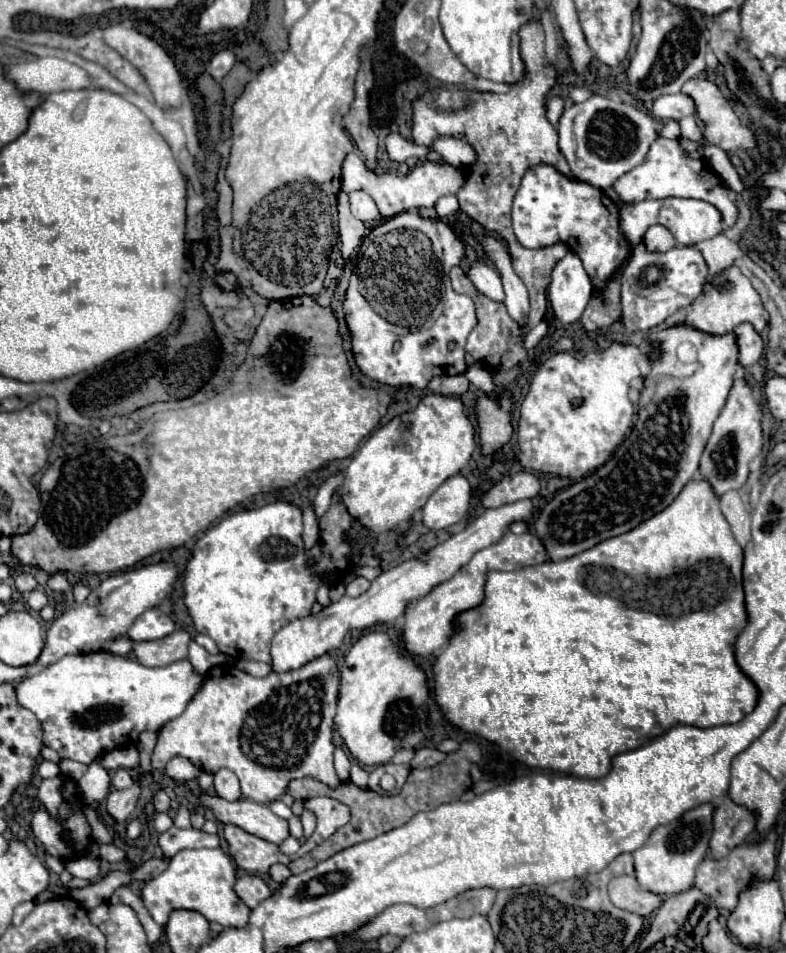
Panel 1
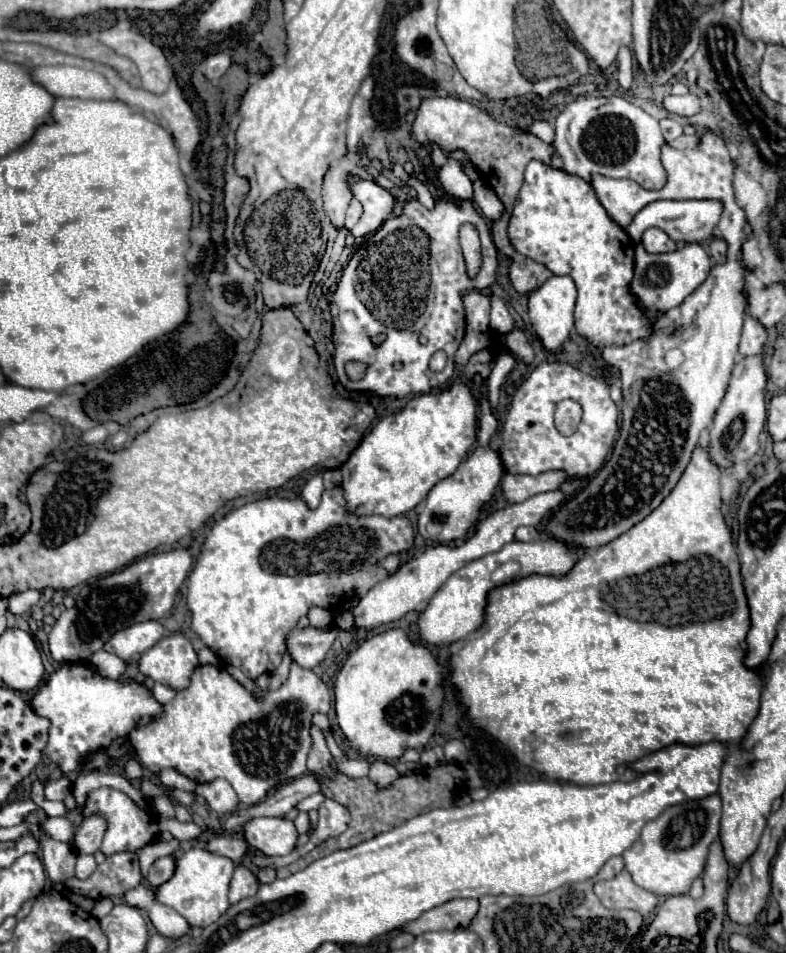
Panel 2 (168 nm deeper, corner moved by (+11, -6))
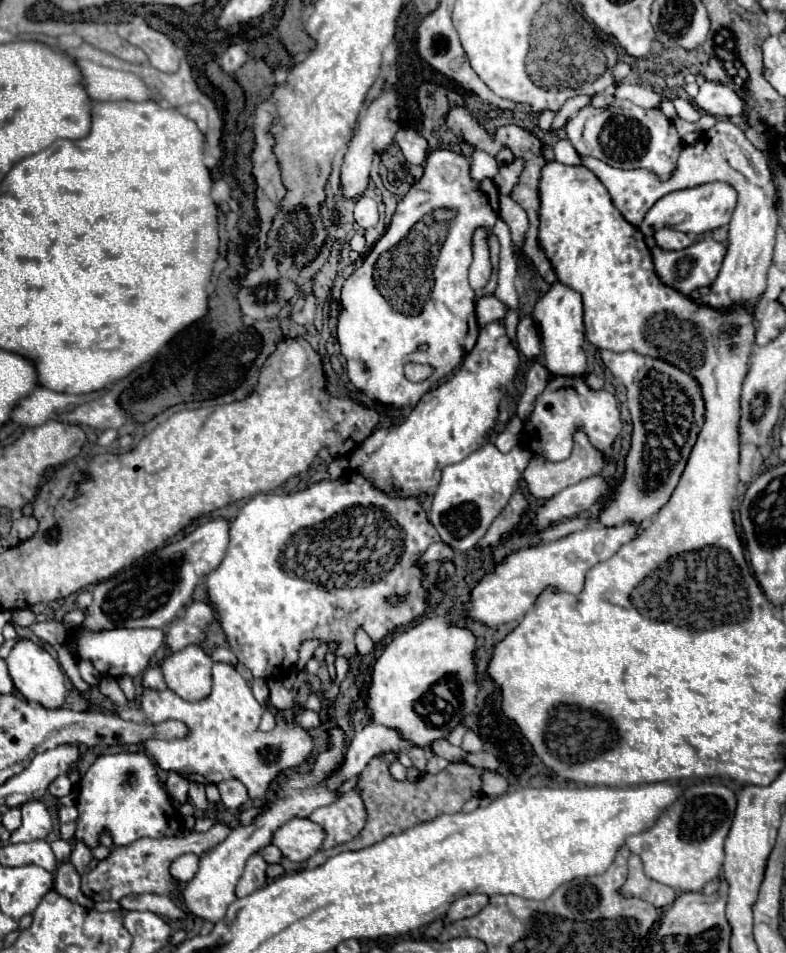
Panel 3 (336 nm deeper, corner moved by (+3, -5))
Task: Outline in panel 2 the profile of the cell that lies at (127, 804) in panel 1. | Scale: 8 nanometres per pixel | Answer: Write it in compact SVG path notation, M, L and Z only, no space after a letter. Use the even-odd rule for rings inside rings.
M92 814L84 818L82 826L78 828L74 836L74 848L78 854L94 854L104 838L104 832L108 828L108 822L104 822L102 814Z

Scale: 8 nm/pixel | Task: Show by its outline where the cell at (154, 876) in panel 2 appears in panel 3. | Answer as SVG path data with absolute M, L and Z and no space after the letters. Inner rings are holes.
M192 853L178 857L178 859L172 863L170 873L174 875L176 881L188 883L188 881L194 877L196 869L198 869L198 859L200 859L200 857L198 857L198 855L192 855Z

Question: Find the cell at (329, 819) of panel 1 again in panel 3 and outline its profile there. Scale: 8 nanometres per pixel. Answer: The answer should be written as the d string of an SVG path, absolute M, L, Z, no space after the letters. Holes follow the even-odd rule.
M350 789L336 803L316 809L310 819L326 829L322 849L332 849L354 839L366 825L366 807L360 797L360 789Z

